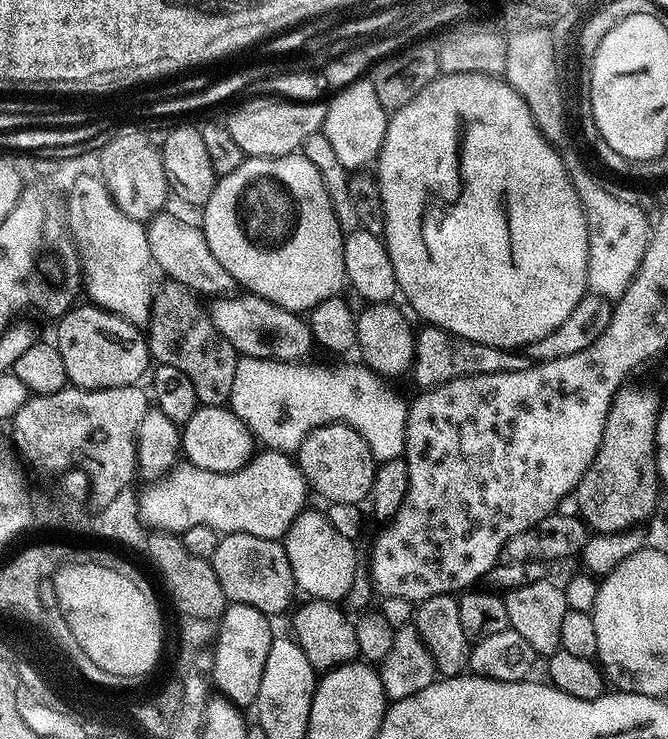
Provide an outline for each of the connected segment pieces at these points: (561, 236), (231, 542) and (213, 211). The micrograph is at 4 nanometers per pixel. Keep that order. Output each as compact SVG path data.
M471 72L470 74L441 74L432 80L422 91L420 91L413 100L406 102L406 106L402 106L397 112L391 113L388 129L386 130L386 138L380 147L378 157L378 165L380 164L380 172L378 171L378 183L380 185L380 197L382 198L382 206L384 207L384 231L382 239L386 250L390 254L390 262L394 266L394 278L396 279L396 287L401 297L408 299L408 304L424 319L425 325L433 328L440 328L444 332L449 332L452 336L461 336L467 340L474 342L482 342L486 346L494 346L495 348L506 348L509 350L520 350L525 346L538 342L538 338L546 338L546 334L550 334L550 330L554 330L558 326L562 326L562 322L566 322L566 318L570 315L570 310L574 310L574 306L578 306L578 302L589 291L588 286L588 223L586 222L586 214L582 202L578 198L578 190L574 186L574 182L570 178L568 168L564 165L564 157L558 151L557 145L548 141L543 133L540 132L535 118L532 117L530 106L523 97L518 93L507 79L501 78L496 74L486 72Z
M241 532L227 533L217 540L220 541L210 555L210 563L214 574L218 574L218 582L222 582L228 601L254 606L254 610L269 618L276 618L279 612L286 611L297 586L283 543Z
M293 154L290 156L247 157L242 162L242 166L238 166L238 170L234 170L230 174L226 174L217 179L214 190L210 194L210 198L203 201L202 208L204 208L204 224L202 223L202 231L206 238L206 242L210 246L210 254L214 254L214 258L218 258L218 262L222 262L224 269L232 276L233 281L235 281L243 291L250 292L254 296L266 298L270 302L282 306L288 312L297 314L307 313L314 306L318 306L318 302L326 302L326 298L341 295L341 293L345 291L345 233L340 230L340 223L332 209L332 199L326 190L322 174L318 174L318 166L314 166L314 162L310 162L304 155Z

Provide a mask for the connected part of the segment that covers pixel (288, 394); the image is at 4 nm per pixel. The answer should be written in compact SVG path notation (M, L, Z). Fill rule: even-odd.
M256 356L237 359L230 407L265 449L295 453L313 428L343 422L362 434L377 462L403 457L406 400L384 388L385 381L363 363L355 362L349 368L304 363L308 362L259 360Z

